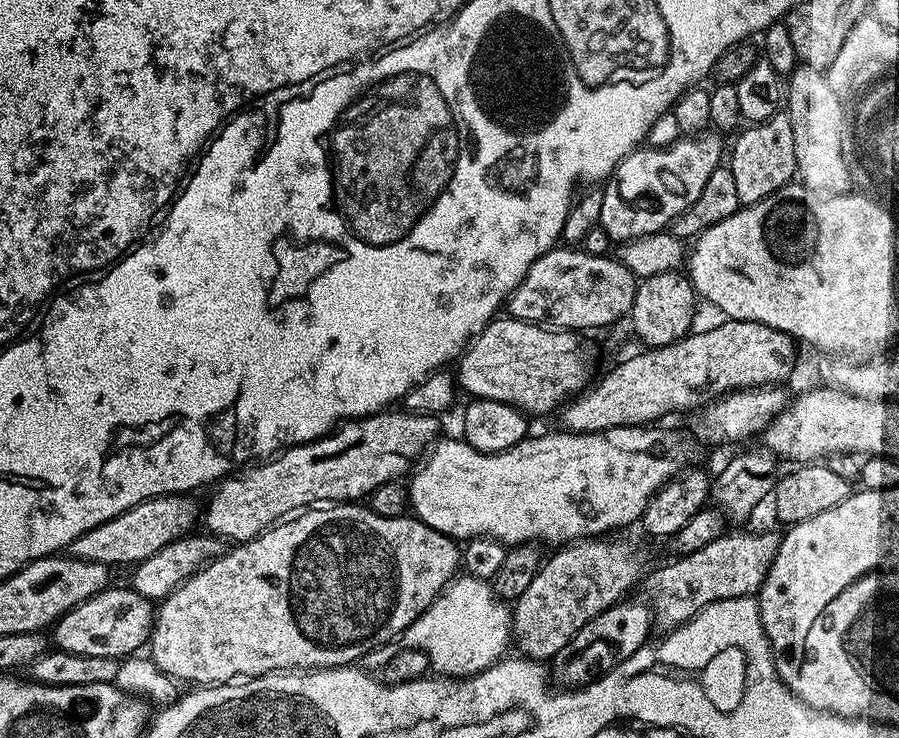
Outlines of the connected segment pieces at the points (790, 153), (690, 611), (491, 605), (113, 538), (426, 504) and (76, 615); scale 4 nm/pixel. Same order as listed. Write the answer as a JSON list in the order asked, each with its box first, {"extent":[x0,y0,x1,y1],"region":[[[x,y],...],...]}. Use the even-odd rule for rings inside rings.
[{"extent":[726,111,797,205],"region":[[[787,111],[775,112],[766,122],[748,124],[745,132],[730,144],[726,166],[734,174],[741,205],[762,202],[782,186],[793,183],[797,175],[794,158],[794,126],[790,126]]]},{"extent":[652,532,781,634],"region":[[[732,532],[719,536],[710,546],[702,546],[702,550],[685,552],[677,555],[677,560],[664,564],[652,576],[652,622],[655,631],[667,634],[680,628],[689,620],[695,618],[706,606],[726,598],[742,598],[743,596],[755,597],[764,585],[766,574],[774,562],[774,554],[778,554],[781,533],[777,532]]]},{"extent":[398,574,512,678],"region":[[[467,574],[457,575],[449,580],[439,598],[398,637],[399,643],[405,649],[416,649],[426,654],[433,673],[457,678],[473,676],[486,670],[491,664],[497,664],[509,651],[507,648],[508,644],[510,648],[512,639],[512,608],[497,596],[489,581]]]},{"extent":[66,494,202,566],"region":[[[169,494],[156,496],[153,500],[144,500],[138,506],[110,518],[110,522],[102,522],[102,526],[94,526],[94,530],[86,530],[82,538],[78,538],[66,549],[67,555],[76,560],[98,562],[115,566],[141,564],[150,554],[158,554],[162,546],[174,542],[179,536],[187,536],[202,516],[201,505],[192,501],[188,494]]]},{"extent":[406,426,692,546],"region":[[[637,426],[634,428],[611,428],[610,430],[602,430],[601,432],[565,432],[563,430],[555,430],[556,432],[548,432],[545,436],[535,436],[535,434],[529,435],[522,442],[518,442],[518,446],[514,446],[510,450],[505,452],[479,452],[474,450],[474,446],[470,446],[464,439],[456,438],[456,440],[443,440],[443,438],[437,439],[435,443],[431,445],[430,451],[419,461],[418,467],[411,473],[410,479],[406,484],[406,495],[408,497],[408,506],[411,515],[417,520],[421,520],[426,526],[430,526],[434,530],[441,532],[443,536],[450,536],[453,540],[457,542],[467,542],[473,540],[476,536],[492,536],[496,540],[500,541],[501,544],[505,546],[515,546],[515,545],[531,545],[535,542],[537,545],[543,546],[542,544],[552,544],[551,546],[563,546],[572,543],[574,540],[586,540],[589,538],[600,538],[608,532],[611,528],[624,528],[627,524],[632,524],[641,519],[648,505],[648,500],[654,493],[656,493],[663,484],[667,484],[669,480],[680,475],[681,472],[685,471],[689,467],[688,459],[692,456],[692,444],[688,440],[683,440],[680,436],[675,436],[672,432],[667,432],[666,429],[660,428],[664,426]]]},{"extent":[50,586,153,661],"region":[[[109,586],[94,594],[94,598],[71,608],[61,620],[56,621],[50,636],[59,651],[119,661],[139,653],[143,649],[140,647],[149,643],[153,619],[153,601],[138,594],[131,586]]]}]

